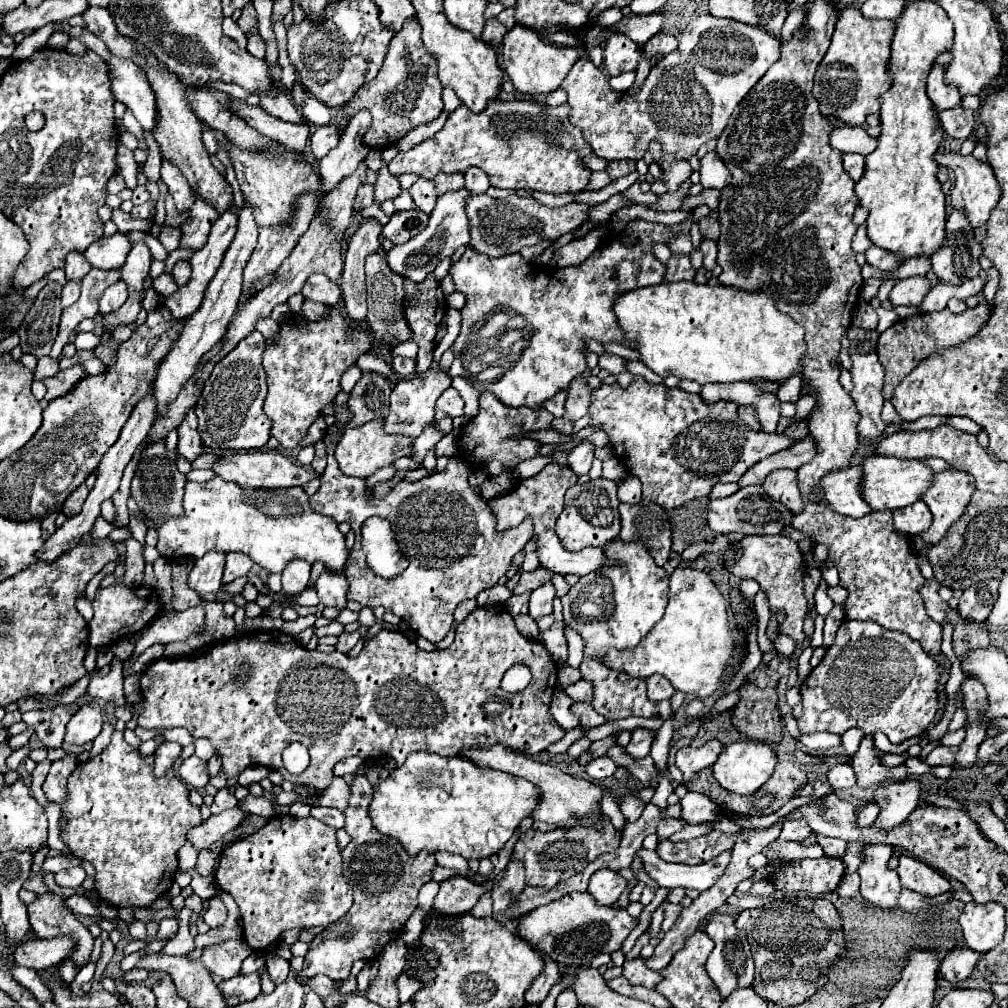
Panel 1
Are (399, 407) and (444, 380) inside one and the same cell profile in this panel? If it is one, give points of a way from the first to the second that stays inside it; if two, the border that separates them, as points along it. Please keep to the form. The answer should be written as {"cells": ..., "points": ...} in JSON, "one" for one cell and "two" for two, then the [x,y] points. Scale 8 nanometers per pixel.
{"cells":"one","points":[[403,411]]}

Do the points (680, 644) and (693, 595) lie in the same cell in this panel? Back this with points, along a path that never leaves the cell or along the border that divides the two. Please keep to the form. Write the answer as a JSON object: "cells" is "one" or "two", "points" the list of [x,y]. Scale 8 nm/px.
{"cells":"one","points":[[681,620]]}

